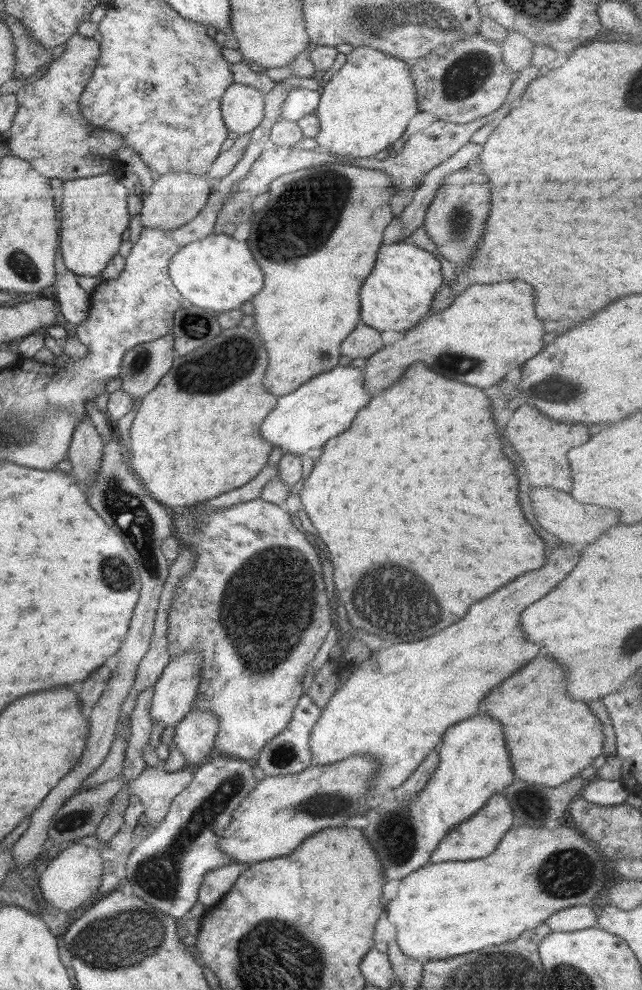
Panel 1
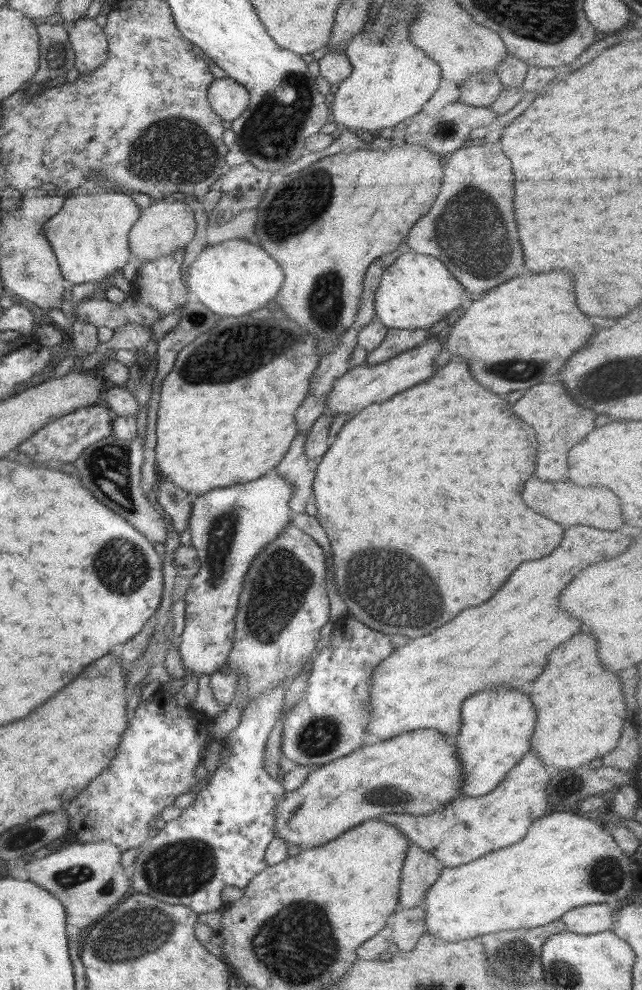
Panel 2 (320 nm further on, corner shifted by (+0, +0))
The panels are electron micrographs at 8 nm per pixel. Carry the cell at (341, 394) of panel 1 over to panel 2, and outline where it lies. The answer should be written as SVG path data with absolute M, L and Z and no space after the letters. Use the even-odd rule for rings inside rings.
M428 338L422 344L397 354L386 362L373 364L372 366L369 364L352 366L340 378L336 379L334 386L331 386L330 394L326 399L325 410L321 415L330 415L335 418L339 414L356 414L369 404L388 400L394 394L398 394L402 390L408 390L410 386L416 386L416 384L432 378L432 374L437 370L435 360L441 353L442 347L442 339Z

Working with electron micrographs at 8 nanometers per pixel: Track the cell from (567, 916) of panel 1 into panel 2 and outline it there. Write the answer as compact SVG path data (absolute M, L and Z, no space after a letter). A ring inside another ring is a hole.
M609 903L584 905L565 912L561 918L566 928L576 934L596 934L608 930L616 909Z

